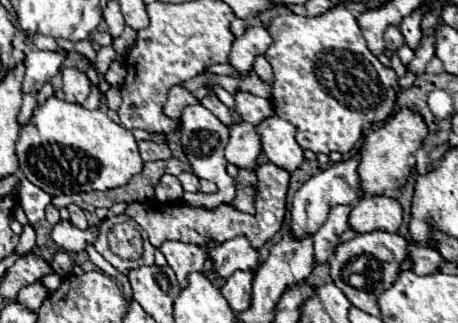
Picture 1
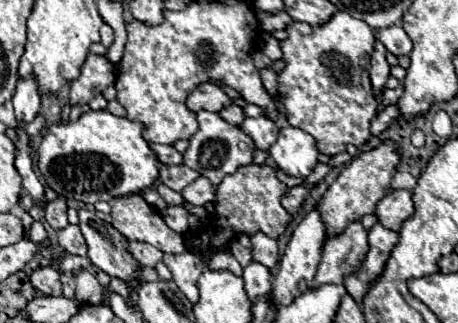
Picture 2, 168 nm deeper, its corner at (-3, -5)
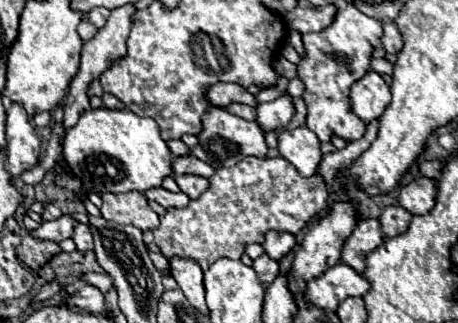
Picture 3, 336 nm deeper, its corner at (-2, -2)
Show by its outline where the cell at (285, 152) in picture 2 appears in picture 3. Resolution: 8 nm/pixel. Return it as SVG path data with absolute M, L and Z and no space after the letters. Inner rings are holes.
M307 126L281 130L277 134L277 150L297 168L301 176L313 176L319 160L323 158L319 150L319 138Z

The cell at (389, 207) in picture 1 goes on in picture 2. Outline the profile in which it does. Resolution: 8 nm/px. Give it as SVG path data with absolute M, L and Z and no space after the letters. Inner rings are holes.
M398 189L398 191L388 191L384 199L378 203L376 209L378 221L392 229L398 231L406 219L414 215L414 203L412 203L412 191L410 189Z

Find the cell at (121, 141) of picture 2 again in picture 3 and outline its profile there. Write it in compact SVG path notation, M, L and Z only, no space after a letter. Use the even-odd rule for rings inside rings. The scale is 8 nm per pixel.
M97 108L81 114L79 122L65 132L63 140L63 166L71 176L79 178L85 192L119 194L119 192L145 192L161 186L165 176L171 176L171 152L159 134L159 126L151 118L137 116L127 110Z

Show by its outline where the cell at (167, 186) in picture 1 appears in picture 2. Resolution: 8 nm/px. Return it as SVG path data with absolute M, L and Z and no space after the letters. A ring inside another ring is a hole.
M160 165L160 181L174 191L182 191L198 177L200 177L198 171L192 171L190 167L184 165Z

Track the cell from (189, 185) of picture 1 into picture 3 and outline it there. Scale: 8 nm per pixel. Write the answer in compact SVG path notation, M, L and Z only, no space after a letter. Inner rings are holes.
M177 176L175 182L179 184L181 192L185 192L191 200L199 198L207 188L209 188L209 180L203 178L203 176Z

